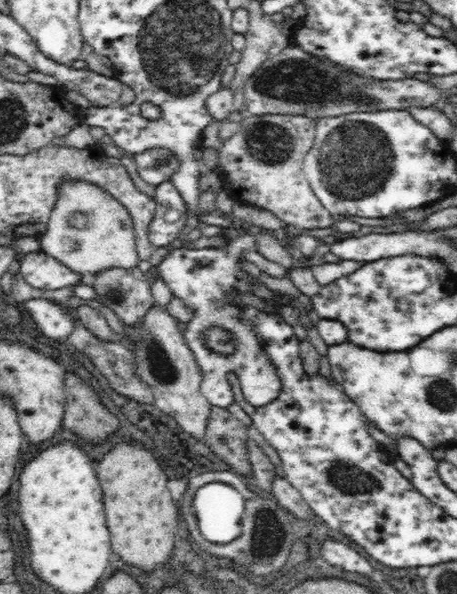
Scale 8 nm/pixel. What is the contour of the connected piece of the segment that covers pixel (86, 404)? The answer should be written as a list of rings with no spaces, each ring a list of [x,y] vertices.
[[[66,372],[66,402],[62,427],[75,431],[89,441],[103,441],[117,431],[119,421],[109,412],[95,389],[74,372]]]

